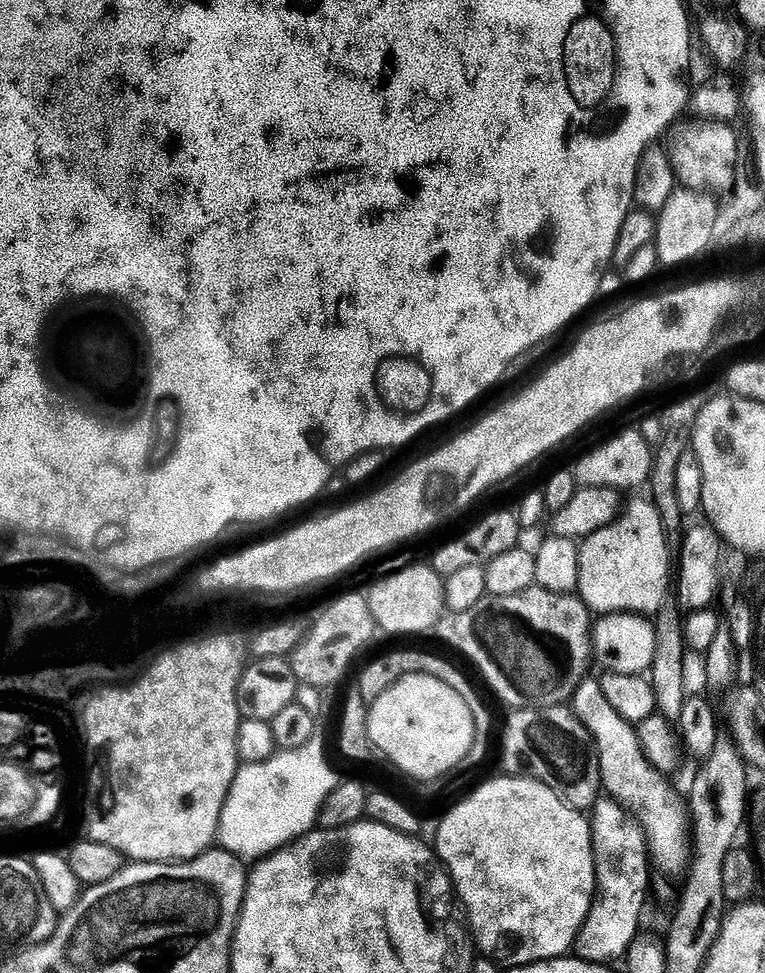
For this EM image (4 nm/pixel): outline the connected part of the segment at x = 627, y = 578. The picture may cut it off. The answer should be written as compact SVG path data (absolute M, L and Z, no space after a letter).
M651 499L632 500L621 507L615 520L598 530L579 545L580 587L578 595L596 614L631 612L651 617L669 603L668 583L674 580L674 552L668 549L670 535L664 528L663 518Z

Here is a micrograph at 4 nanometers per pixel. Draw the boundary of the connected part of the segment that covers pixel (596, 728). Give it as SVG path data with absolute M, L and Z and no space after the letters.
M585 678L570 701L576 717L588 727L600 759L600 782L609 797L619 801L640 821L645 836L680 836L686 832L686 818L676 808L668 788L669 777L648 761L640 745L637 729L606 702L599 679Z

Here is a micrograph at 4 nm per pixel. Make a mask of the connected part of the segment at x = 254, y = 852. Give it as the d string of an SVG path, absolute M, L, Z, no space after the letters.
M319 742L310 743L305 748L277 751L261 764L245 763L237 771L220 815L219 847L248 862L256 862L279 852L281 848L299 840L317 827L320 808L337 783L338 777L332 773L332 768L324 757L324 748Z

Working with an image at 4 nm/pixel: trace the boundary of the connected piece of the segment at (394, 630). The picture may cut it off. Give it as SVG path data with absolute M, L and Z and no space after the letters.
M428 562L412 564L401 572L392 572L389 576L382 577L366 592L370 614L377 629L381 633L389 632L392 636L420 636L423 632L431 633L446 612L444 582L445 577L439 576Z

